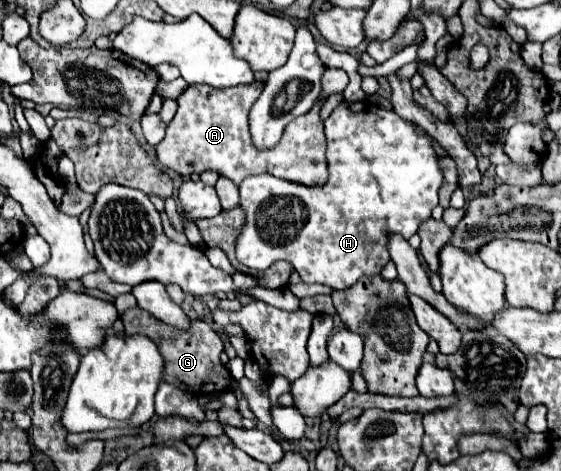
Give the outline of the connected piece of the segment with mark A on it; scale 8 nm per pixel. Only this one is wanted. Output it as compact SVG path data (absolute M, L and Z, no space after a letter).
M262 83L238 85L232 89L214 89L208 85L190 85L178 97L178 113L166 127L166 139L156 147L158 161L180 175L214 169L240 185L250 175L270 173L278 179L304 185L323 185L328 180L326 137L320 119L320 107L286 125L282 139L272 149L258 149L252 143L248 111L262 91Z

